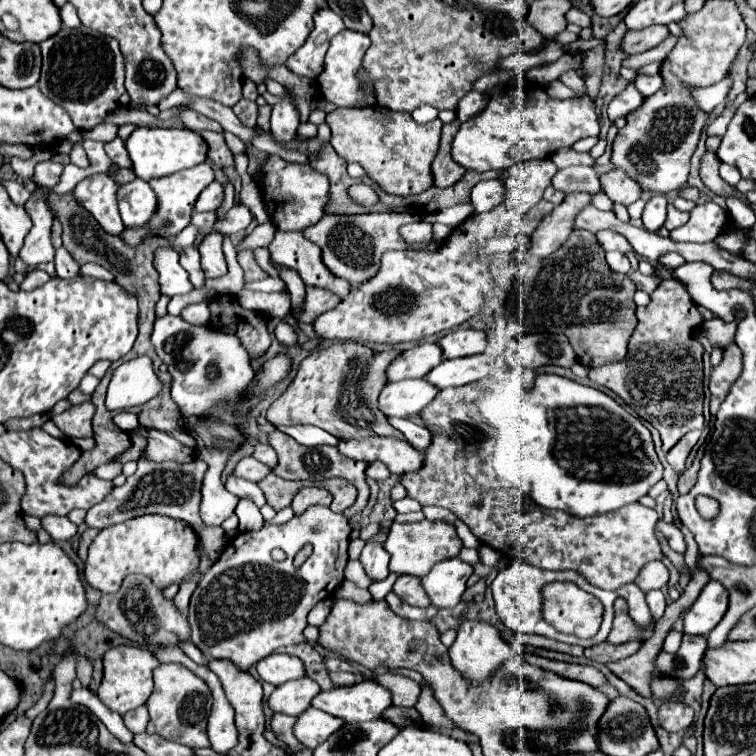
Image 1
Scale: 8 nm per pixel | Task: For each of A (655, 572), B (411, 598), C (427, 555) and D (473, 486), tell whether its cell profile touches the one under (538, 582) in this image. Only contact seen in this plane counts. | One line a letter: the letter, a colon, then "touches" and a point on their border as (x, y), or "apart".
A: touches (638, 587)
B: apart
C: apart
D: touches (572, 569)

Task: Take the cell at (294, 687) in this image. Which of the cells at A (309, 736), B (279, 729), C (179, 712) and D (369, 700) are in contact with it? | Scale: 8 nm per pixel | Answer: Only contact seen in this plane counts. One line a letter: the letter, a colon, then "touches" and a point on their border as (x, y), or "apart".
A: touches (303, 711)
B: touches (285, 714)
C: apart
D: touches (313, 697)

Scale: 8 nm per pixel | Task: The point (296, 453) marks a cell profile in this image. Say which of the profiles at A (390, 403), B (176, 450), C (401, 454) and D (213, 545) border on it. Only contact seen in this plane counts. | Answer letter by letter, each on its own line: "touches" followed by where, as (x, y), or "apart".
A: apart
B: apart
C: touches (350, 457)
D: apart

